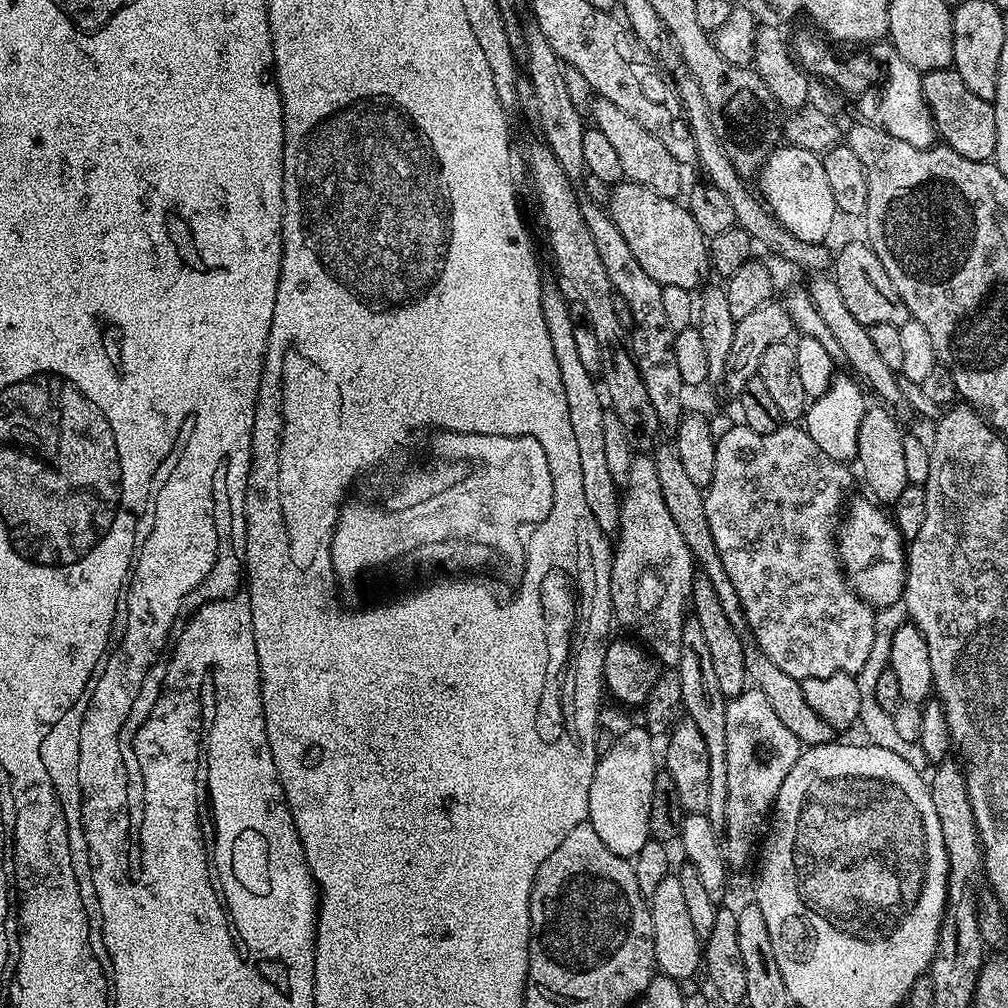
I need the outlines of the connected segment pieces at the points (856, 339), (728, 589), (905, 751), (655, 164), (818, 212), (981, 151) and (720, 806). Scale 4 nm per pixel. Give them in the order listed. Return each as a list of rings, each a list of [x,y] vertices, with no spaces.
[[[824,274],[813,275],[809,279],[812,281],[807,281],[806,287],[810,298],[814,302],[814,310],[818,310],[818,315],[826,321],[826,327],[830,329],[830,334],[834,334],[834,338],[842,350],[844,355],[843,363],[845,365],[849,364],[853,368],[851,371],[867,385],[870,392],[870,387],[872,387],[872,392],[880,399],[877,401],[881,405],[892,410],[897,410],[896,408],[903,409],[905,402],[902,391],[898,390],[898,373],[890,370],[890,366],[886,366],[886,361],[878,355],[878,350],[874,347],[874,341],[870,339],[868,325],[858,322],[858,318],[854,318],[854,314],[850,314],[850,309],[846,307],[846,302],[838,291],[835,279],[828,277],[827,280],[826,277],[827,275]]]
[[[671,443],[662,444],[651,453],[654,470],[658,472],[658,487],[662,490],[662,502],[666,502],[666,510],[670,510],[670,518],[674,520],[674,526],[678,526],[682,539],[686,541],[686,546],[692,551],[693,561],[698,565],[699,571],[704,577],[708,579],[710,586],[714,588],[714,594],[718,596],[718,603],[722,606],[723,613],[729,619],[735,632],[739,634],[748,680],[753,687],[765,694],[767,701],[774,709],[774,714],[781,719],[782,726],[794,734],[800,740],[801,745],[812,747],[831,743],[834,738],[834,729],[824,719],[818,718],[814,710],[811,710],[810,706],[806,704],[800,681],[792,678],[790,674],[786,674],[784,670],[778,669],[778,666],[775,666],[774,662],[757,646],[757,640],[748,630],[745,612],[741,608],[734,584],[730,582],[730,576],[726,574],[726,566],[722,566],[718,546],[714,546],[714,534],[710,534],[710,522],[706,522],[704,492],[687,476],[686,469],[682,467],[682,461],[679,460],[675,447]]]
[[[900,600],[892,603],[888,607],[879,609],[876,612],[876,632],[874,643],[870,648],[870,655],[866,658],[862,670],[855,673],[855,678],[858,682],[858,694],[861,695],[857,723],[859,724],[859,727],[862,726],[866,734],[865,739],[869,743],[880,746],[882,749],[893,751],[894,754],[905,759],[905,761],[908,762],[910,766],[913,766],[914,769],[918,769],[922,772],[927,769],[928,761],[925,758],[925,751],[922,750],[919,741],[909,742],[905,741],[903,737],[899,737],[899,733],[896,733],[891,713],[886,712],[874,699],[874,689],[875,684],[878,683],[878,677],[882,674],[882,670],[888,668],[890,642],[893,640],[894,630],[906,621],[907,612],[903,601]]]
[[[599,98],[593,99],[590,107],[591,114],[591,123],[598,130],[602,130],[602,134],[618,153],[618,158],[622,161],[625,181],[641,184],[663,196],[676,198],[681,195],[681,161],[676,160],[674,154],[670,154],[670,150],[666,150],[666,146],[662,146],[662,142],[658,142],[658,138],[654,138],[654,134],[646,130],[646,126],[642,126],[642,122],[634,122],[634,118],[626,114],[626,110],[618,110],[614,102],[606,102]]]
[[[791,146],[777,147],[760,169],[759,180],[758,192],[763,203],[777,222],[790,230],[790,234],[794,234],[794,238],[802,238],[802,242],[815,244],[824,244],[827,241],[827,236],[832,232],[832,223],[838,219],[838,213],[834,193],[830,191],[826,179],[824,161],[817,153]]]
[[[952,68],[925,72],[923,77],[922,94],[936,123],[937,137],[947,147],[962,154],[962,158],[991,161],[996,155],[998,142],[998,130],[994,127],[994,110],[991,103],[978,98],[978,94],[968,89],[966,82],[962,82],[962,78],[958,78]]]
[[[695,614],[685,615],[680,642],[680,657],[674,665],[681,679],[683,715],[698,726],[702,742],[706,742],[706,754],[710,758],[710,798],[708,799],[707,818],[717,830],[724,827],[726,810],[726,698],[718,690],[718,677],[710,662],[710,649],[702,635],[702,626]]]

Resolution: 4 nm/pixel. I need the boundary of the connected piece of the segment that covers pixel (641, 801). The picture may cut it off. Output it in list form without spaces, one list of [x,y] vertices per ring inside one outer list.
[[[644,726],[628,728],[624,733],[617,735],[604,756],[596,761],[594,778],[590,782],[590,806],[588,807],[587,823],[594,826],[594,834],[602,838],[606,850],[614,850],[614,854],[625,858],[635,858],[638,850],[646,846],[650,839],[648,827],[650,826],[650,794],[654,794],[654,778],[658,771],[658,756],[652,753],[654,737]]]

